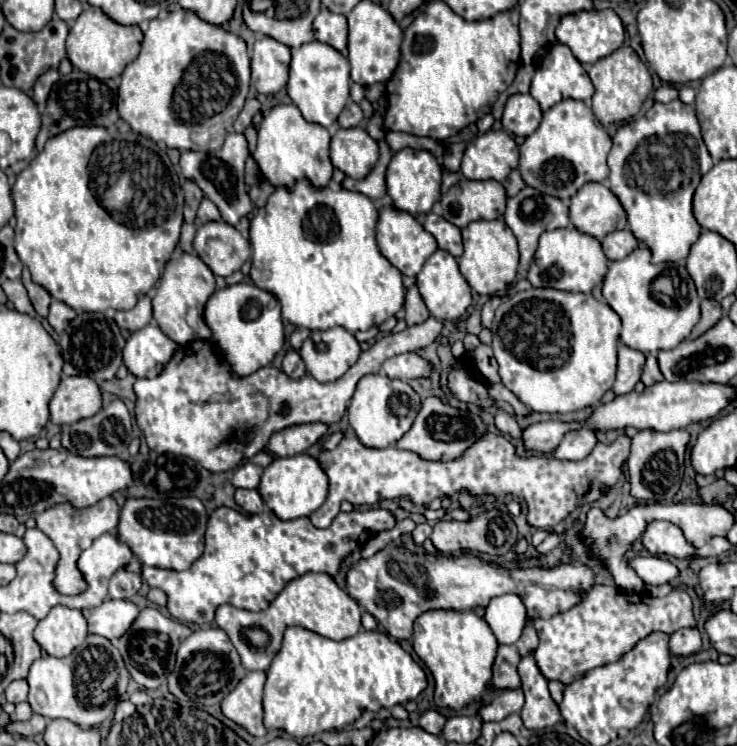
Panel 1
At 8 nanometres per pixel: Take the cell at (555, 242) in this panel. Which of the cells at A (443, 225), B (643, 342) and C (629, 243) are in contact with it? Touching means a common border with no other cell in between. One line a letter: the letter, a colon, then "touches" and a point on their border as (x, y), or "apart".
A: apart
B: touches (605, 274)
C: touches (603, 251)

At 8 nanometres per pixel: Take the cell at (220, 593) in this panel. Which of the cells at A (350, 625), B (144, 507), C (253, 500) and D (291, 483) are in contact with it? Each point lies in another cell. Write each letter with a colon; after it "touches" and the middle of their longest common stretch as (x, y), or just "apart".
A: touches (275, 596)
B: touches (192, 563)
C: touches (253, 513)
D: touches (285, 519)

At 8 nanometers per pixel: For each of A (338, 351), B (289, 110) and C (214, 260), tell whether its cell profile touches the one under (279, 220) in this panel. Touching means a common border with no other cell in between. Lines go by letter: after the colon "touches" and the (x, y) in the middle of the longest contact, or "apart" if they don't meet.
A: touches (334, 327)
B: touches (302, 179)
C: touches (250, 248)

